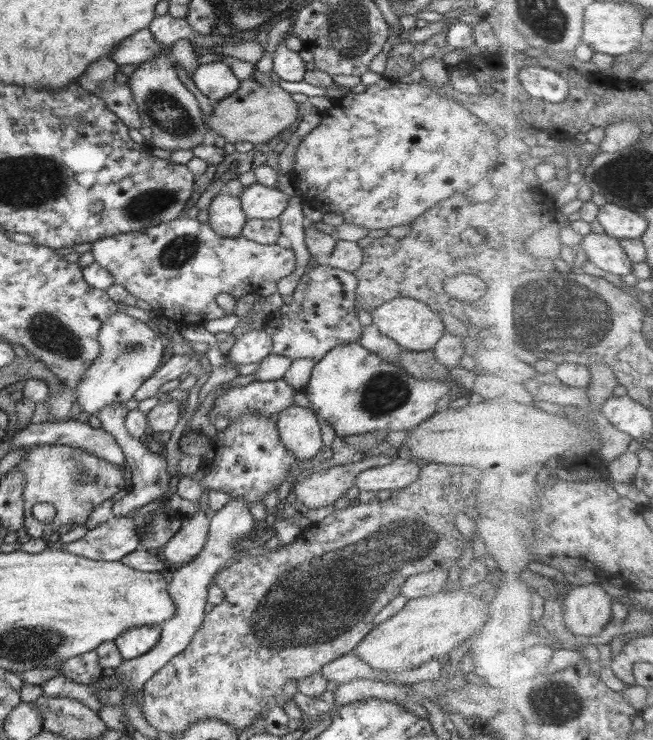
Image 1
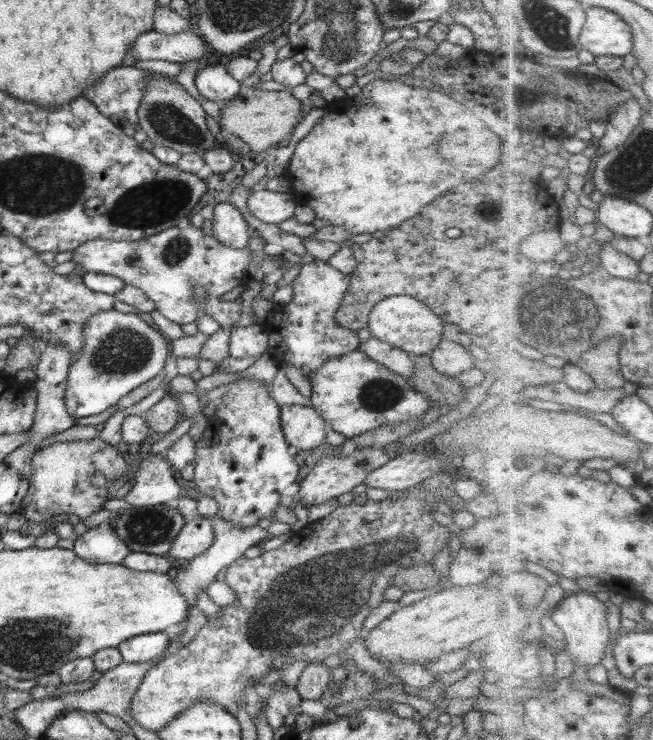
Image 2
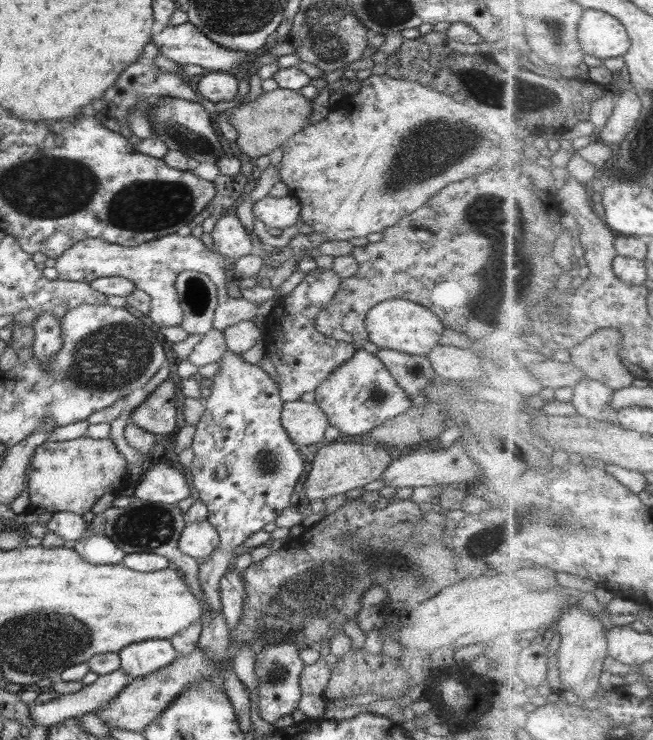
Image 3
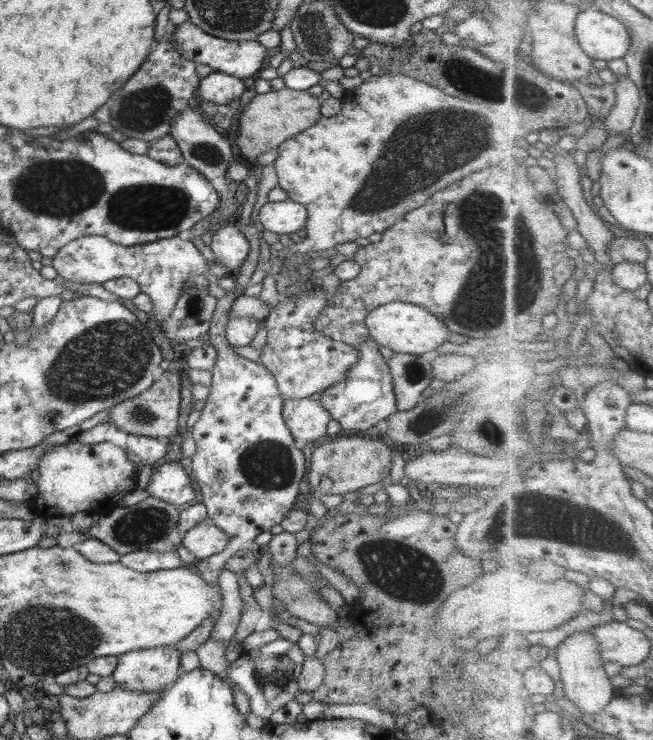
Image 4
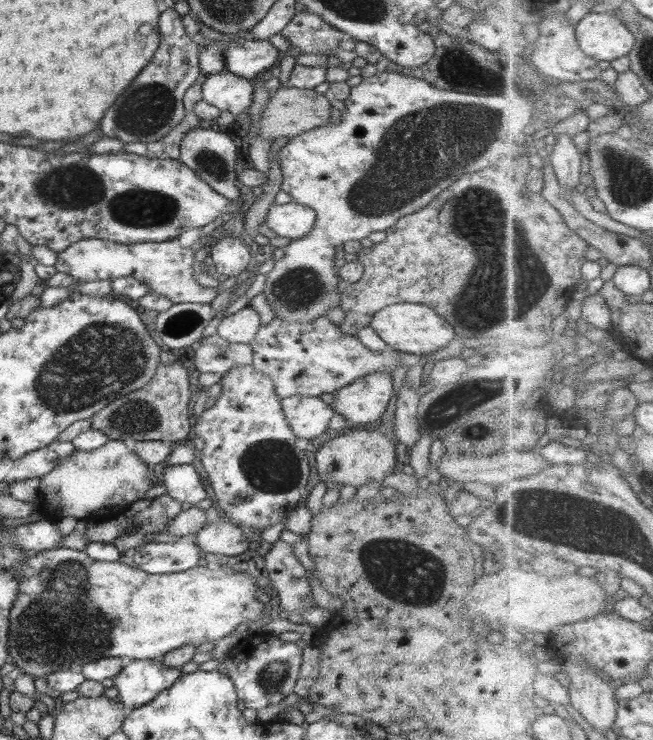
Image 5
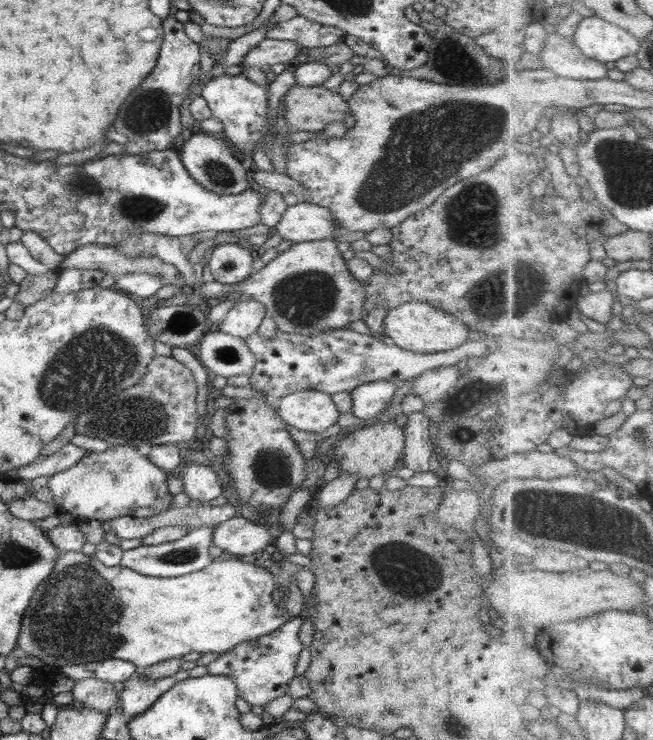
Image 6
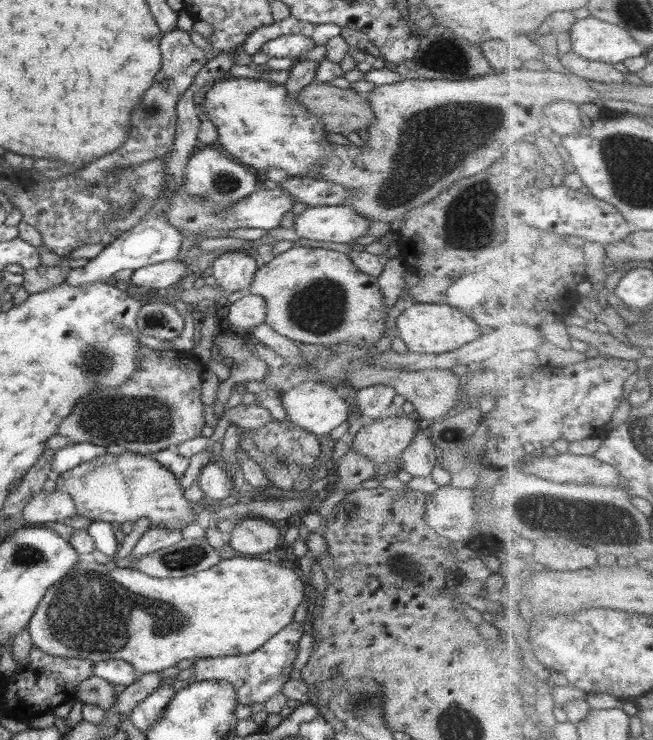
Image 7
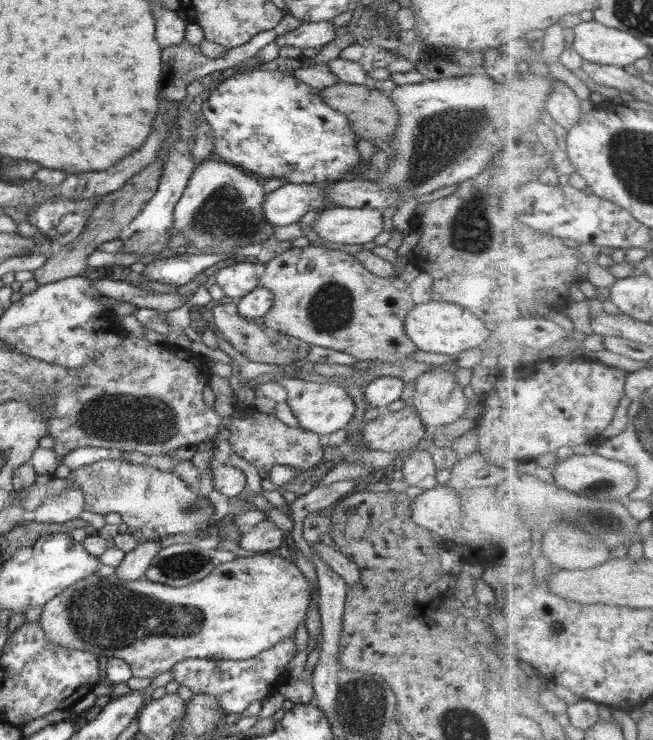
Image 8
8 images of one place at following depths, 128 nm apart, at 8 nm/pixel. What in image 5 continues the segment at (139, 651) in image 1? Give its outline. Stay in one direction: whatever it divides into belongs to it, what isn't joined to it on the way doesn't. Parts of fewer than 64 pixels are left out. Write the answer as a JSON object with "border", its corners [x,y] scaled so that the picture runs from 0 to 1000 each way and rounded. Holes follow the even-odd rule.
{"border":[[[247,889],[191,892],[190,903],[175,914],[175,928],[196,959],[227,951],[277,912],[276,903],[251,900]]]}

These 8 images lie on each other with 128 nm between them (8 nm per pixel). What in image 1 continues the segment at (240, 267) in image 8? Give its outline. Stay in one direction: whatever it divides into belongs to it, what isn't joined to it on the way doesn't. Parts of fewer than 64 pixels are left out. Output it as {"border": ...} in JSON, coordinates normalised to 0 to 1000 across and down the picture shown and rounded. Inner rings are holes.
{"border":[[[346,257],[326,268],[319,281],[319,289],[317,300],[325,311],[346,322],[368,319],[374,303],[381,296],[371,284],[368,269]]]}

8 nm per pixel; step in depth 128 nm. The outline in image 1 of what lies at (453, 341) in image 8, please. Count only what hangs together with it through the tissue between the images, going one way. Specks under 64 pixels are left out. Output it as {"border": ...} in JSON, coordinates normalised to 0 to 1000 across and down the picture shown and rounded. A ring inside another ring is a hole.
{"border":[[[608,403],[579,414],[568,424],[570,436],[579,447],[629,476],[663,474],[671,459],[681,451],[683,438],[674,424],[663,422],[655,412],[632,403]]]}

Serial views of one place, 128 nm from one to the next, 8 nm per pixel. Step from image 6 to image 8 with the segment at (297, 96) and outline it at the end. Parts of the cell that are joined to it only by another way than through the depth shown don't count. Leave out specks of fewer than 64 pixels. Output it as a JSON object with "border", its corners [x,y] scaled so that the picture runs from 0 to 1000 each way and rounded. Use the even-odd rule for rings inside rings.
{"border":[[[518,109],[518,112],[493,119],[493,134],[513,151],[531,158],[539,177],[557,189],[582,186],[588,192],[600,191],[611,168],[611,153],[606,142],[600,139],[597,128],[588,123],[576,122],[557,115]]]}

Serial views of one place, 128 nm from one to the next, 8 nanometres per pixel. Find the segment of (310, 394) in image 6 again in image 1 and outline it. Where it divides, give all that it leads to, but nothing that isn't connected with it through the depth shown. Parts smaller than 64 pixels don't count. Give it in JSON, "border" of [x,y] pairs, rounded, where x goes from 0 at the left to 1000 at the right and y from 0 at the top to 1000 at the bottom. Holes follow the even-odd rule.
{"border":[[[447,546],[429,555],[424,580],[429,596],[455,623],[478,620],[496,603],[487,565],[469,550]]]}

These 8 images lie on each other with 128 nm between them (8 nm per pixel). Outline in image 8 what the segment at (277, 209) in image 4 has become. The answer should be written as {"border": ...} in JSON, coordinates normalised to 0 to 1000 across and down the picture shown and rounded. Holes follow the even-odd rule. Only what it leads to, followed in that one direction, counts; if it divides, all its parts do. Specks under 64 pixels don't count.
{"border":[[[505,278],[487,286],[478,304],[498,326],[521,330],[560,330],[588,312],[585,289],[576,282]]]}

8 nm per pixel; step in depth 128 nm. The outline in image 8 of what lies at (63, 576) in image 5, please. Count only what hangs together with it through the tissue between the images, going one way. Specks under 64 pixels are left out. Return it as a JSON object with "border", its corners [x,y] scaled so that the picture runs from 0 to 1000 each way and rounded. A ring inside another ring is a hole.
{"border":[[[426,747],[361,753],[329,765],[315,781],[277,795],[242,789],[227,781],[181,784],[176,774],[162,781],[149,772],[70,814],[58,842],[64,842],[64,853],[80,869],[191,892],[208,916],[237,916],[288,889],[389,889],[452,857],[453,849],[469,838],[481,800],[487,796],[466,780],[452,759]]]}

